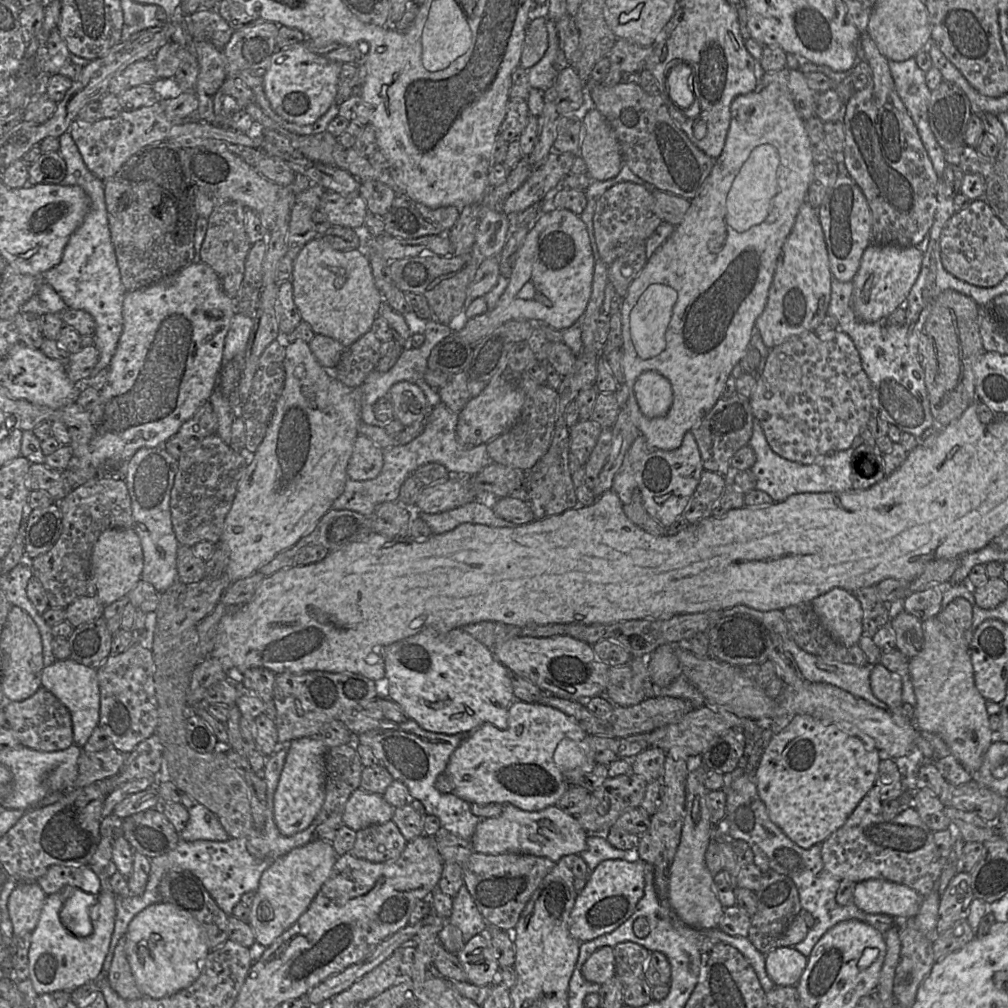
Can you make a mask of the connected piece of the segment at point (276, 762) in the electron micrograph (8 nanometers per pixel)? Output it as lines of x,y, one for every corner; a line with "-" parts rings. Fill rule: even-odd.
280,745
277,750
270,756
267,757
267,760
266,760
266,764
265,764
265,767
264,767
264,771
263,773
261,773
263,779
265,780
265,783
266,783
266,811
265,811
265,824
264,824
264,827
262,829
256,829
254,828
254,824
253,824
253,828
251,829
251,832
242,837
242,838
229,838
227,841
211,841
211,840
196,840
196,841
192,841
192,842
188,842
188,841
185,841
183,839
180,839
177,846
171,850
169,853
167,854
164,854
164,855
161,855
161,856
156,856
156,857
153,857
153,858
150,858
150,873
149,873
149,878
148,878
148,882
147,882
147,885
146,885
146,888
145,888
145,891
142,895
140,896
133,896
133,895
129,895
127,897
116,897
116,917
115,917
115,927
114,927
114,932
113,932
113,935
112,935
112,940
111,940
111,943
110,943
110,947
109,947
109,950
108,950
108,953
107,953
107,956
104,960
104,964
103,964
103,967
102,967
102,971
106,974
108,974
109,972
109,969
111,967
111,963
112,963
112,959
113,959
113,956
114,956
114,951
115,951
115,948
119,942
119,940
126,934
127,930
128,930
128,926
130,924
130,922
132,921
132,919
138,914
140,913
142,910
144,910
145,908
149,907
150,905
152,904
155,904
155,903
158,903
158,902
161,902
162,901
162,898
161,898
161,895
160,895
160,892
159,892
159,884
163,878
163,876
169,872
170,870
172,869
184,869
184,870
188,870
190,871
191,873
193,873
196,877
198,877
200,879
200,881
202,882
203,886
206,888
206,890
209,892
209,894
211,895
211,897
213,898
213,900
216,902
216,904
218,905
218,907
227,915
227,917
230,917
232,916
232,912
233,912
233,908
235,907
235,905
239,902
241,902
241,897
243,894
245,894
246,892
250,892
250,891
253,891
253,892
256,892
258,886
259,886
259,881
260,881
260,878
261,878
261,875
262,873
269,867
271,866
279,857
287,854
288,852
290,852
292,849
294,848
298,848
298,847
302,847
304,845
306,845
307,843
309,843
311,841
311,837
312,837
312,833
314,832
315,828
319,825
319,821
317,819
315,819
310,826
308,826
305,830
293,835
293,836
284,836
282,835
276,824
275,824
275,821
274,821
274,812
273,812
273,808
274,808
274,793
276,791
276,788
278,786
278,783
279,783
279,779
280,779
280,775
281,775
281,772
283,770
283,767
284,767
284,763
285,763
285,759
286,759
286,756
287,756
287,745

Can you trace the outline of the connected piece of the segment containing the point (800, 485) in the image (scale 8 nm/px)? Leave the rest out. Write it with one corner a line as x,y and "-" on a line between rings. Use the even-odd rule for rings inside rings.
754,418
750,446
756,456
750,470
756,478
756,490
767,493
774,502
782,502
789,496
798,493
846,492
852,489
851,471
854,451
863,444
861,435
855,437
851,447
818,456
812,464
806,465
787,460
776,454
766,441
759,421

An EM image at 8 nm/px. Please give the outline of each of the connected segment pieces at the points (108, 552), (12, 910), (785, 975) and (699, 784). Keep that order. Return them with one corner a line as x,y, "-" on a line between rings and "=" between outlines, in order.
133,528
109,529
97,539
91,554
88,596
96,596
105,606
126,596
141,580
143,552
=
18,883
8,899
8,911
13,926
14,938
17,946
17,938
20,934
32,933
36,928
39,917
46,900
46,894
36,883
=
776,947
765,955
767,975
775,986
796,986
808,963
808,957
793,947
=
704,764
688,773
686,781
685,819
681,840
670,866
669,901
677,916
694,929
717,928
725,909
716,894
713,875
705,863
705,853
711,840
709,790
705,786
707,769

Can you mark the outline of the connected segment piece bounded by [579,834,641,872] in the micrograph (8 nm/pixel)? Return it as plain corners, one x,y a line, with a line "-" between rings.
588,834
586,843
586,849
580,852
579,855
586,862
589,872
594,871
595,868
605,860
622,859
629,862
634,862
641,859
638,855
637,849
617,849
607,841
607,838
598,835

